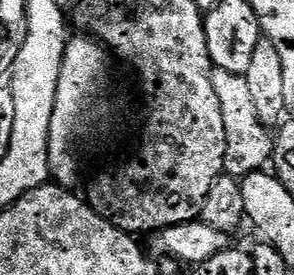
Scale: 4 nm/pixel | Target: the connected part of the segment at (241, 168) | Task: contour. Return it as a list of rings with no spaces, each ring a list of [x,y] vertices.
[[[213,69],[212,74],[213,89],[216,92],[216,98],[220,101],[224,123],[226,148],[223,171],[240,180],[252,172],[261,171],[271,161],[274,150],[273,137],[271,133],[268,134],[269,129],[255,117],[246,78],[220,69]]]

